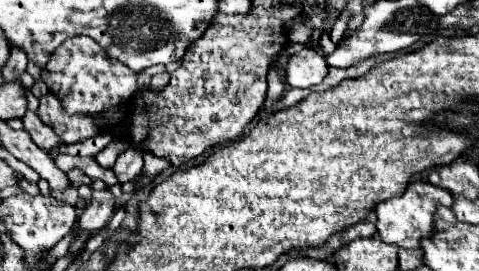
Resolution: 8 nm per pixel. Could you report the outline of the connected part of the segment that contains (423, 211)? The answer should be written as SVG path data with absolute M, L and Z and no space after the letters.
M411 181L401 197L375 205L377 233L379 233L381 241L403 247L403 249L419 249L421 239L429 237L433 231L433 215L435 215L437 204L451 207L453 197L445 189L435 187L427 181Z

